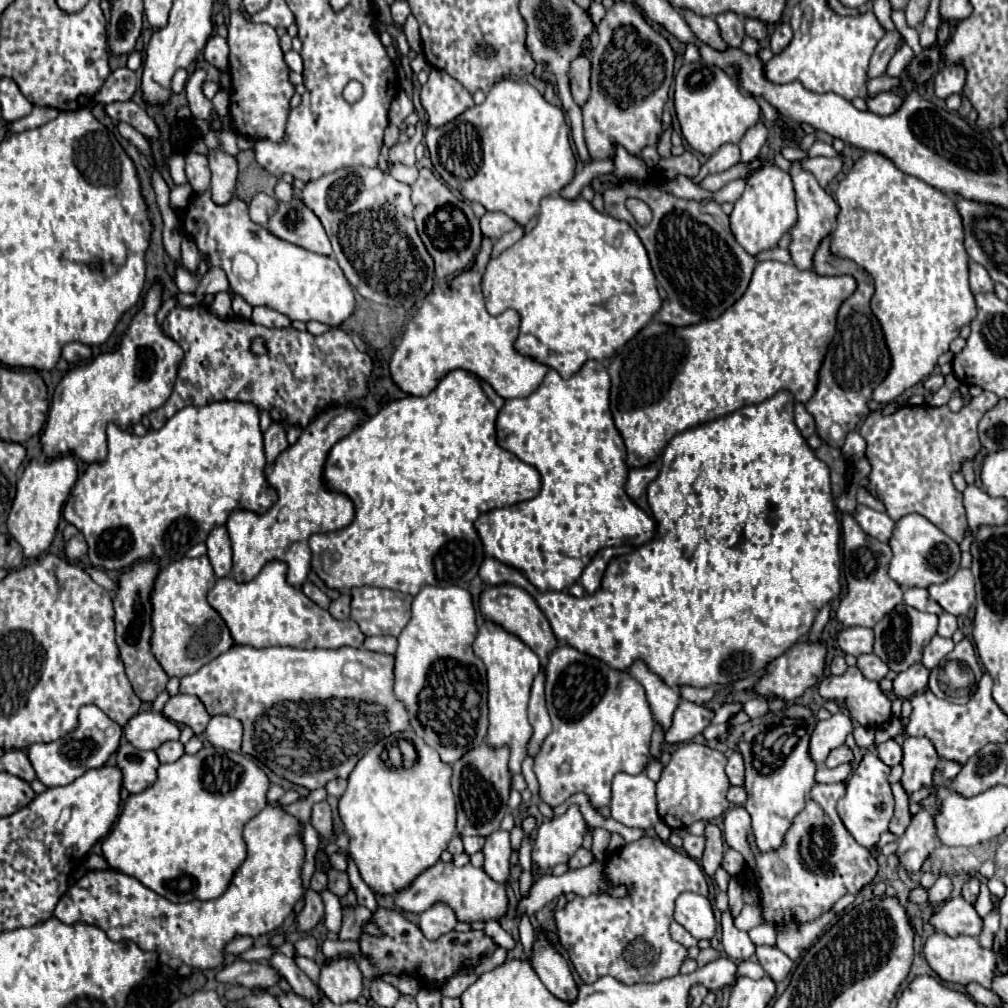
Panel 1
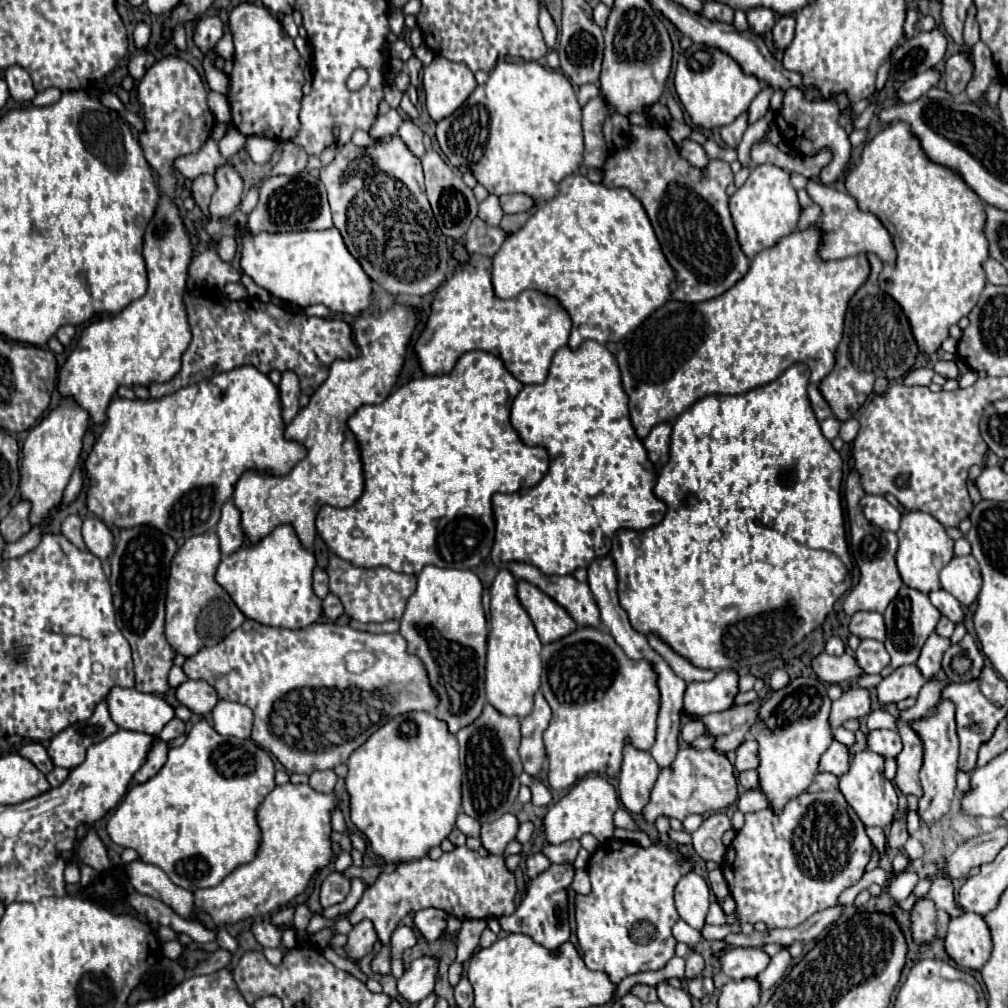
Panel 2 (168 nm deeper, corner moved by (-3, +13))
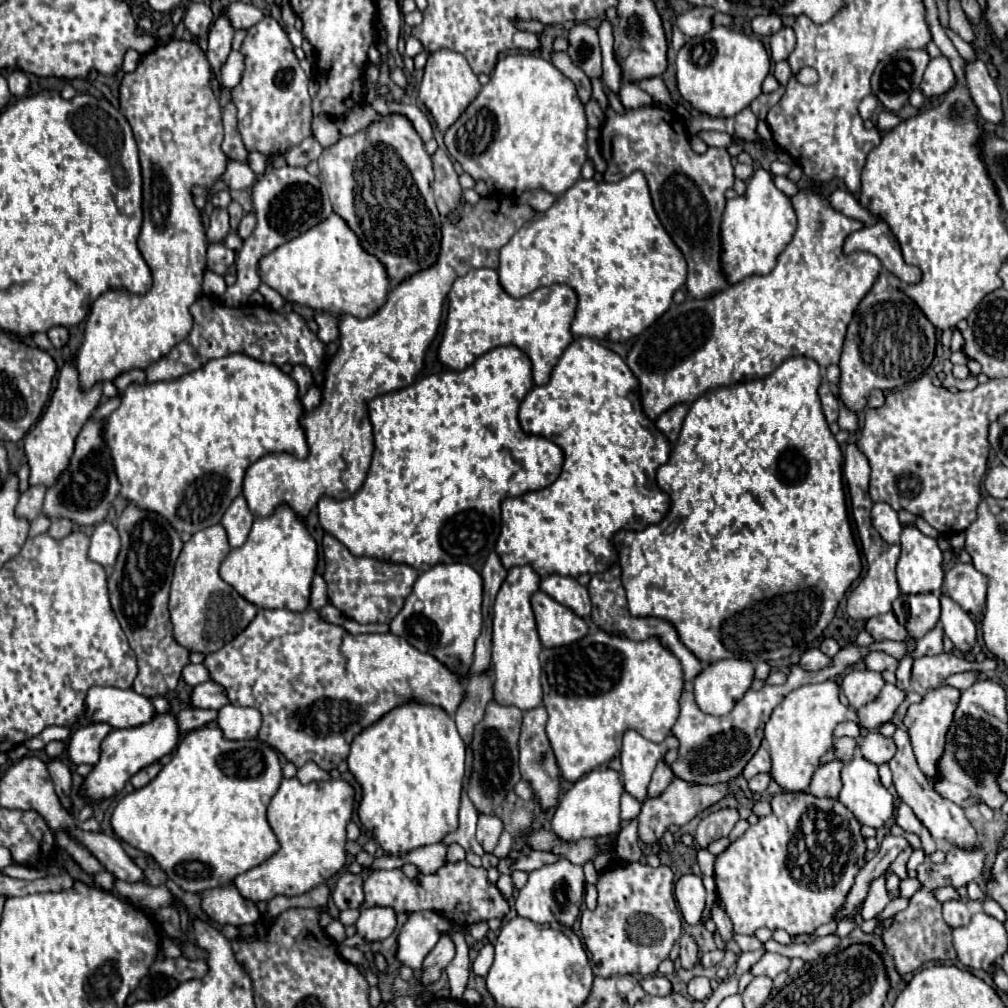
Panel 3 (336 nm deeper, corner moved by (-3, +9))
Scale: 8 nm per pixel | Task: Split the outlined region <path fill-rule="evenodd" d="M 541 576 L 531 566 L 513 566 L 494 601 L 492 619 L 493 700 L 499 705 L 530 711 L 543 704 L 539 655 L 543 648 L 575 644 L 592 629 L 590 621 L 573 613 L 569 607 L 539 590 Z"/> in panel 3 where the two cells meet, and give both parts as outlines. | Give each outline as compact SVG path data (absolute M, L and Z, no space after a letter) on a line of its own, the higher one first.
M513 566L494 601L492 619L492 672L494 672L493 700L499 705L530 711L543 704L540 675L543 673L539 655L544 647L540 641L531 597L539 590L541 576L531 566Z
M541 590L533 593L531 605L544 648L575 644L592 629L590 621L577 616L569 607L560 605Z

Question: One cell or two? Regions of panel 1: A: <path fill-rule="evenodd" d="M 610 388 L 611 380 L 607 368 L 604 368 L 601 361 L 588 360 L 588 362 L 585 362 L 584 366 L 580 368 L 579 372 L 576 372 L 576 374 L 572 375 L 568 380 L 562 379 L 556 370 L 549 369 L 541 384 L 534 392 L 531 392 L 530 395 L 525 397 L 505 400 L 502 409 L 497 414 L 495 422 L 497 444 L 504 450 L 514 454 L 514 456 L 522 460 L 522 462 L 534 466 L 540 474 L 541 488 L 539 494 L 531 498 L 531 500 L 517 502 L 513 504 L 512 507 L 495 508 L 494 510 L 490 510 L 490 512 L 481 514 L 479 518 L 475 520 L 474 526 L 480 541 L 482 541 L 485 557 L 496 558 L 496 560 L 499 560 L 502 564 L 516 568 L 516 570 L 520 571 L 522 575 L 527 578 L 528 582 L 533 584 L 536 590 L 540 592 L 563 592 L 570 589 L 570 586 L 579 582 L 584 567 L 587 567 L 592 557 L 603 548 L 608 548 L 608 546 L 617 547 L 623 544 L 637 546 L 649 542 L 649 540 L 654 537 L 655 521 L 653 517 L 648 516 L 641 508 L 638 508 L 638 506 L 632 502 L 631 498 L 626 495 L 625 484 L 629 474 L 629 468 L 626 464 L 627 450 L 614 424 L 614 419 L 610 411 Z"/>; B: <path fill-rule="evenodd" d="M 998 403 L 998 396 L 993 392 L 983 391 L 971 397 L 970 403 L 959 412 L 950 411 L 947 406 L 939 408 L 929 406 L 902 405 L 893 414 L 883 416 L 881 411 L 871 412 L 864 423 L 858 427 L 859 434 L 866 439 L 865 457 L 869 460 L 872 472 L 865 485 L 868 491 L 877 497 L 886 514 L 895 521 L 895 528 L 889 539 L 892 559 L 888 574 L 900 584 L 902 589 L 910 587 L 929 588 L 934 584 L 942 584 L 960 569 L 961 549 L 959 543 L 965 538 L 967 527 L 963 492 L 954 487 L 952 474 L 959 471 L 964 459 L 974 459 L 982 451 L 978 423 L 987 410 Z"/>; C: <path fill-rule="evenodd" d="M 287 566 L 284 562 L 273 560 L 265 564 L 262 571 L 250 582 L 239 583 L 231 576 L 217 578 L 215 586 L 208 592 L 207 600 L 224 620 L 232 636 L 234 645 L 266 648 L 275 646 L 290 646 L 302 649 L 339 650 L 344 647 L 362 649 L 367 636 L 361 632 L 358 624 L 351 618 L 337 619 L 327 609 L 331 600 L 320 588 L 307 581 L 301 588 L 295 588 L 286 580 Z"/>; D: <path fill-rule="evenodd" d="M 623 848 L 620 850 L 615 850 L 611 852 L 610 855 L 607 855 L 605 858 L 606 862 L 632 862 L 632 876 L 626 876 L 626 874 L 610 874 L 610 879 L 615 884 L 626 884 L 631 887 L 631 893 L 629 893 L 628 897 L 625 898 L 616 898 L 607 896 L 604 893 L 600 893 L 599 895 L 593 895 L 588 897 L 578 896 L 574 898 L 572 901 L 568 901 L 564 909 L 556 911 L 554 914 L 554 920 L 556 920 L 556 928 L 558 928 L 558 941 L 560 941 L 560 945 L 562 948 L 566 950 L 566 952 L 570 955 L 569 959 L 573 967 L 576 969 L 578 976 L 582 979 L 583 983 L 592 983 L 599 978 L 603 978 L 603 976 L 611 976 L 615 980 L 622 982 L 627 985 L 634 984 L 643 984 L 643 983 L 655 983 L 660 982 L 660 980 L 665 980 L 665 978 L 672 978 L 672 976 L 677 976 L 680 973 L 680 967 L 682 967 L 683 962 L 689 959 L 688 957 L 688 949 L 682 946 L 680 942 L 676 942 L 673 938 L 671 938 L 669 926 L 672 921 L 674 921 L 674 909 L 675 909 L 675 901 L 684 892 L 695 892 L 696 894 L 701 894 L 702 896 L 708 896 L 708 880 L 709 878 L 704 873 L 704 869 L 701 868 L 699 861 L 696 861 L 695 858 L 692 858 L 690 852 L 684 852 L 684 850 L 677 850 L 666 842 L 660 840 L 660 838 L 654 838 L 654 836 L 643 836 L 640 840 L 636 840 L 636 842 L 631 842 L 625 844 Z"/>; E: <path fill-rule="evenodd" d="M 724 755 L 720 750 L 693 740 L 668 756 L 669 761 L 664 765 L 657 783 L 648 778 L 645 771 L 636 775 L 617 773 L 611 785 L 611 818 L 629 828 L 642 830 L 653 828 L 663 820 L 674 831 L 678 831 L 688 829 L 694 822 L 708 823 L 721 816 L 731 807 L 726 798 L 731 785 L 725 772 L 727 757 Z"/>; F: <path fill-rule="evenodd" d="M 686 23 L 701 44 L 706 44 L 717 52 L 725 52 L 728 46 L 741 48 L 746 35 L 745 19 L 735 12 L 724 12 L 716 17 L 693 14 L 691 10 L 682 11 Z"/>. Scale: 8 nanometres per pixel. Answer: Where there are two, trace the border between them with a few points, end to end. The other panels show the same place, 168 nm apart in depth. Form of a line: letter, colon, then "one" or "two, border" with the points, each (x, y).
A: one
B: two, border (895, 521), (906, 513), (919, 513), (958, 543)
C: two, border (300, 589), (309, 599), (326, 609)
D: one
E: two, border (656, 783), (656, 806), (657, 813), (661, 819)
F: two, border (715, 17), (720, 35), (728, 45)

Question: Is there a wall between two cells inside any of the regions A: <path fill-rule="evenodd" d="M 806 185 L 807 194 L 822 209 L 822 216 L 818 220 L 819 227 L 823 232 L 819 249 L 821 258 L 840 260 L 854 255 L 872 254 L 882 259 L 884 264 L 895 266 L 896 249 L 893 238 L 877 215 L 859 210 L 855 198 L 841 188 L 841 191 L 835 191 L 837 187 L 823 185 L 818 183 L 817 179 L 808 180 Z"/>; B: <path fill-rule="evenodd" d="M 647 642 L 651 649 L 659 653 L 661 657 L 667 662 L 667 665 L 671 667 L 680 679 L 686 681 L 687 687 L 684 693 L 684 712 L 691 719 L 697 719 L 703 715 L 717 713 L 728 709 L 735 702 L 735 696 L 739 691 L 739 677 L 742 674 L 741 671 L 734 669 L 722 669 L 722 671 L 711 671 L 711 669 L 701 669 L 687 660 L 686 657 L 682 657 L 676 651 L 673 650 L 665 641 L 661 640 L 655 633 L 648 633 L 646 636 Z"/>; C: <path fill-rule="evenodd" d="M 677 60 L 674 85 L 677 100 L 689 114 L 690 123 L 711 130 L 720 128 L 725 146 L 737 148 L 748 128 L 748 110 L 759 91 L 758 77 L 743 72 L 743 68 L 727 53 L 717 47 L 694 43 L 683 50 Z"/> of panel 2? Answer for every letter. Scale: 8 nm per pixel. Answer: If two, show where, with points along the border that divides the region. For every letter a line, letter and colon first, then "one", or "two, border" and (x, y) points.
A: one
B: two, border (716, 672), (708, 680), (688, 683)
C: two, border (747, 112), (744, 111), (720, 128)

